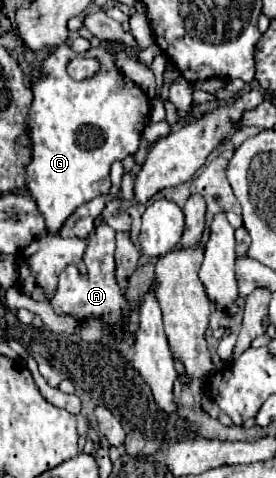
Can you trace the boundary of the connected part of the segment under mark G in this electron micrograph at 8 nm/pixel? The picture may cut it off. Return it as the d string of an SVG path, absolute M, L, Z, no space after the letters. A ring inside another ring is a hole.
M68 44L56 46L40 68L32 70L30 80L34 100L26 126L32 160L26 166L26 184L46 220L48 234L56 234L78 206L110 190L110 166L138 152L140 136L150 116L150 98L120 72L114 52L104 46L86 50L84 56L100 58L102 70L82 82L72 80L66 72L68 62L76 56L80 54Z

